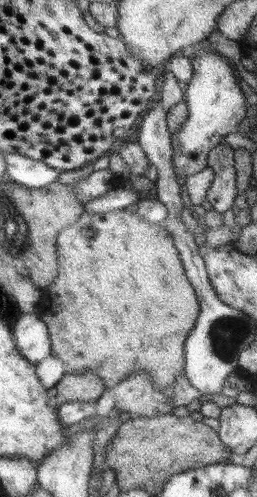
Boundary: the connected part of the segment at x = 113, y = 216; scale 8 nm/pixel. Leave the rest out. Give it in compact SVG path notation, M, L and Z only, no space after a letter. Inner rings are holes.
M85 210L72 226L59 232L56 255L58 276L44 290L39 308L45 315L51 355L66 365L66 374L90 370L104 380L104 387L110 388L113 380L128 379L144 370L152 377L153 388L172 387L183 374L185 340L196 324L200 306L171 234L162 224L150 224L135 212Z

